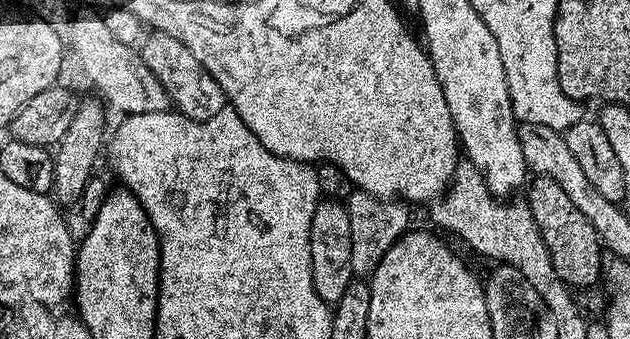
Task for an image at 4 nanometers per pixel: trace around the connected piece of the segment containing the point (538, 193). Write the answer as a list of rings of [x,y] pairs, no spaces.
[[[534,175],[528,181],[528,188],[527,203],[547,246],[551,266],[555,266],[555,274],[559,274],[561,281],[573,290],[589,288],[596,280],[600,281],[603,276],[603,245],[589,219],[575,207],[575,202],[571,202],[571,197],[559,182],[555,182],[555,178]]]

